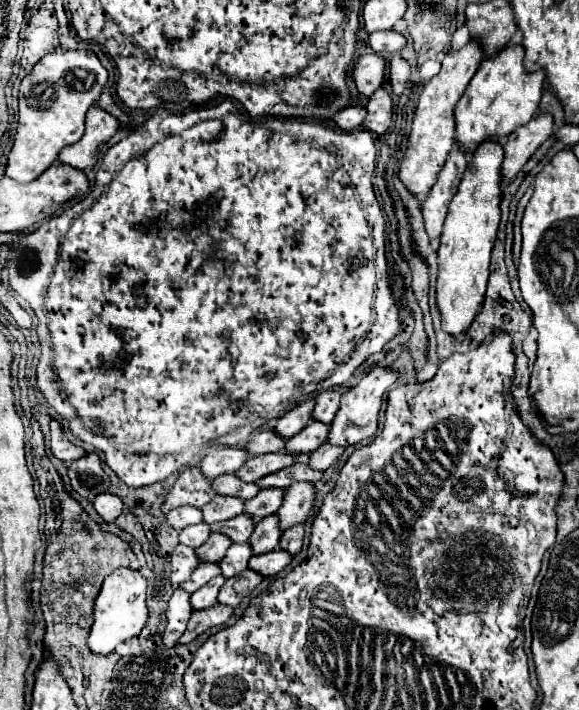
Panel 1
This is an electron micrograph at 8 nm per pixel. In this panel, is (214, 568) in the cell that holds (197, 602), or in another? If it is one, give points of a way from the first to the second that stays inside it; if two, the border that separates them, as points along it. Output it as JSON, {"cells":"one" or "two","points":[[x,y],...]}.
{"cells":"two","points":[[191,594],[195,593],[204,585],[207,585],[208,581],[211,581],[214,577],[217,577],[221,574]]}

